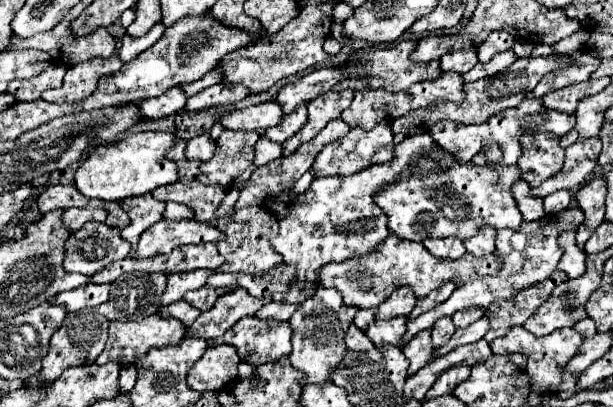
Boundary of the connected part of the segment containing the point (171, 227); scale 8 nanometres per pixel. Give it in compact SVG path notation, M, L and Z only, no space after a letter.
M162 219L160 223L148 227L138 241L136 259L148 259L154 255L168 255L170 251L182 245L198 245L198 243L218 243L222 239L222 231L214 225L198 223L198 221L168 221Z

